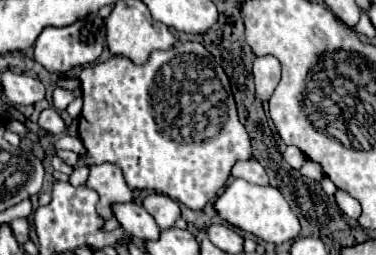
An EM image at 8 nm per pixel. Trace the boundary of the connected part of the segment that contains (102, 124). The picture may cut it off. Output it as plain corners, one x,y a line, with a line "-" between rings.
179,42
177,46
173,46
171,50
155,50
149,58
147,64
143,66
137,66
133,64
129,58
123,58
123,56
113,56
111,60
107,62
101,62
101,64
91,64
91,66
85,66
81,68
81,74
79,74
79,80
81,80
81,98
83,98
83,110
81,110
81,116
79,116
79,138
85,146
85,154
81,154
79,158
87,164
87,166
93,166
93,164
103,164
103,162
109,162
109,164
117,164
121,170
123,170
123,176
125,176
125,182
129,184
129,188
133,190
153,190
153,192
159,192
159,194
167,194
169,198
193,208
193,210
201,210
209,200
213,200
217,196
217,190
225,184
225,180
229,178
229,172
231,172
231,166
237,162
237,160
249,160
251,158
251,144
249,144
249,136
247,136
247,130
245,126
239,122
237,118
237,110
235,110
235,100
233,100
233,94
231,94
231,86
229,86
229,80
225,76
225,72
221,70
219,64
215,64
213,56
199,44
199,42

